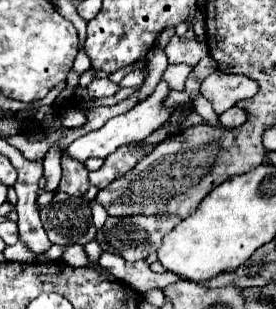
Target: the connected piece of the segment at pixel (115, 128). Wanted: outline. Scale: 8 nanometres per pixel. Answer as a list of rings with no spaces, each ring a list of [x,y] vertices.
[[[161,79],[156,86],[156,90],[150,94],[150,98],[146,98],[144,102],[140,102],[138,106],[134,106],[130,112],[120,114],[120,116],[108,120],[100,130],[90,132],[90,134],[86,134],[86,136],[74,140],[74,142],[66,148],[66,154],[70,154],[72,158],[76,158],[76,160],[80,160],[80,162],[86,162],[88,158],[94,158],[94,156],[96,156],[96,158],[106,158],[106,156],[112,154],[112,150],[116,150],[118,146],[124,146],[124,144],[130,144],[130,142],[140,142],[140,140],[144,140],[144,138],[150,136],[154,130],[158,130],[160,126],[164,126],[164,124],[170,120],[170,116],[172,116],[174,112],[186,110],[186,106],[166,108],[166,106],[164,106],[164,100],[166,100],[168,92],[170,92],[168,84]]]

